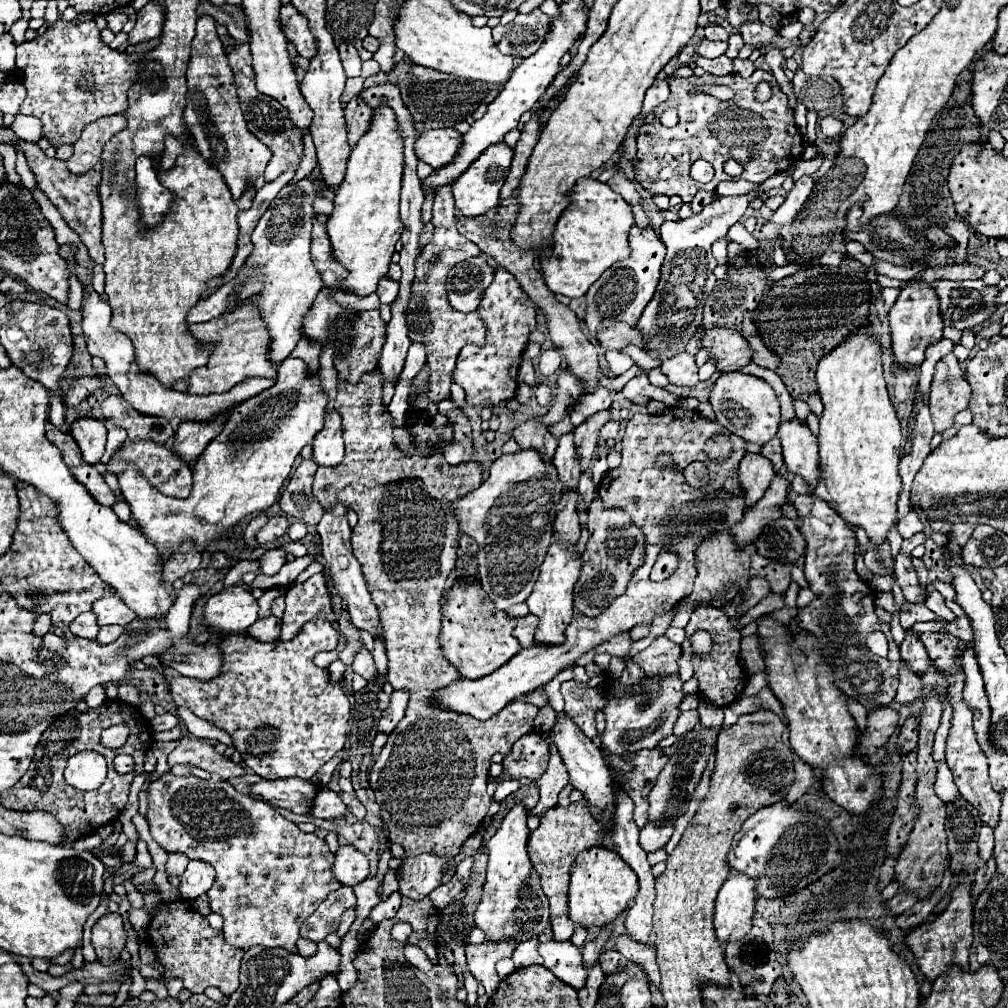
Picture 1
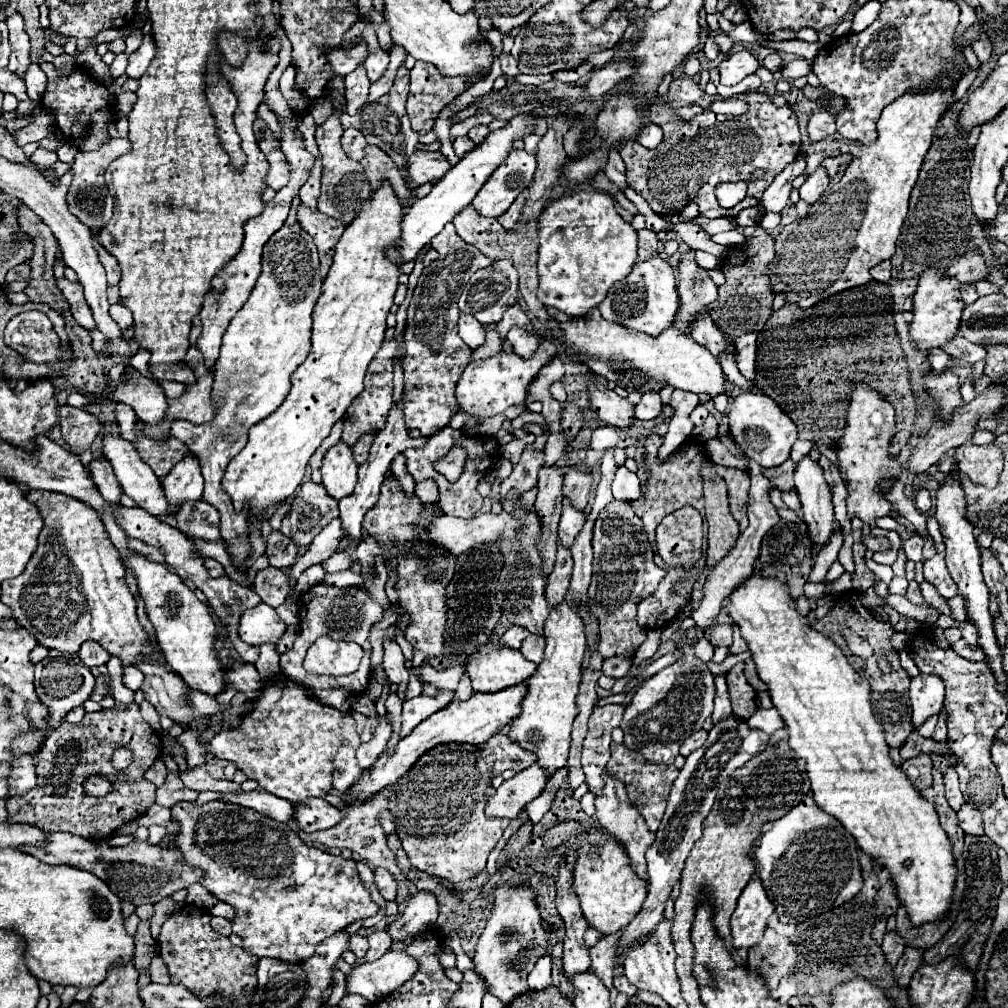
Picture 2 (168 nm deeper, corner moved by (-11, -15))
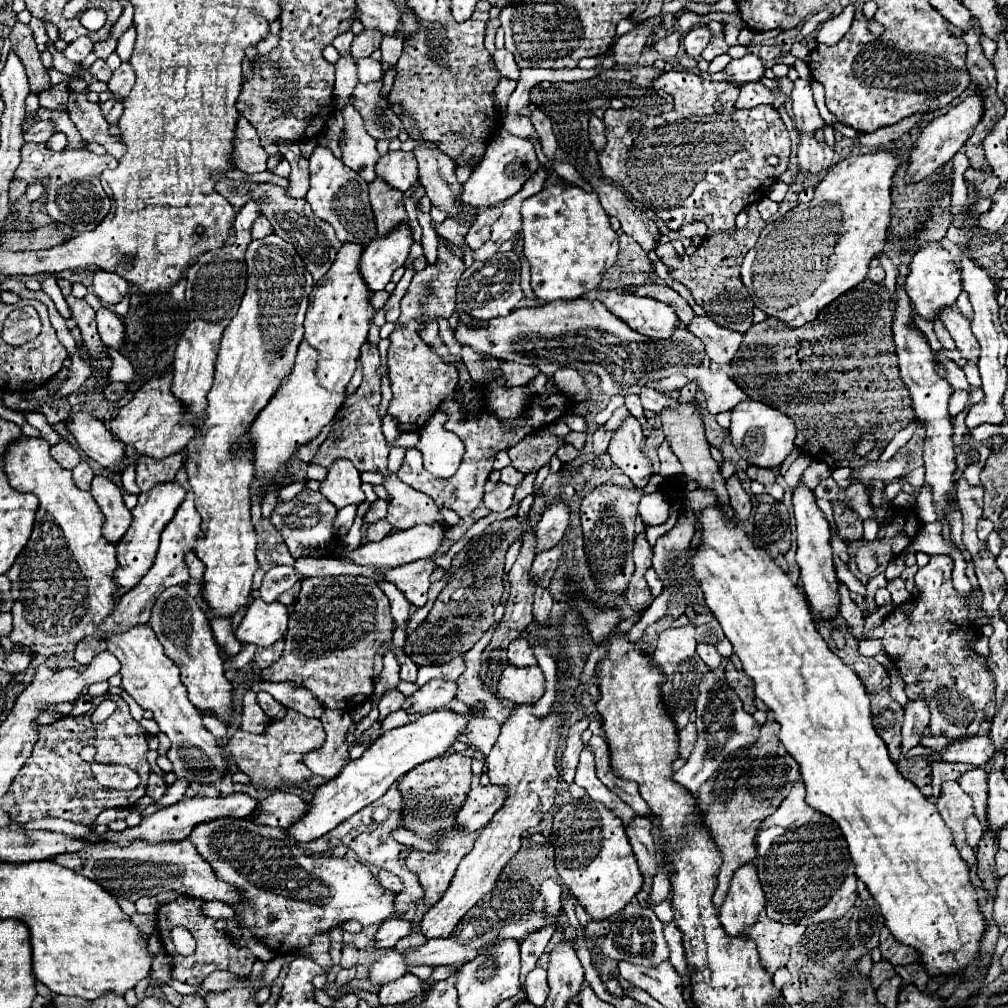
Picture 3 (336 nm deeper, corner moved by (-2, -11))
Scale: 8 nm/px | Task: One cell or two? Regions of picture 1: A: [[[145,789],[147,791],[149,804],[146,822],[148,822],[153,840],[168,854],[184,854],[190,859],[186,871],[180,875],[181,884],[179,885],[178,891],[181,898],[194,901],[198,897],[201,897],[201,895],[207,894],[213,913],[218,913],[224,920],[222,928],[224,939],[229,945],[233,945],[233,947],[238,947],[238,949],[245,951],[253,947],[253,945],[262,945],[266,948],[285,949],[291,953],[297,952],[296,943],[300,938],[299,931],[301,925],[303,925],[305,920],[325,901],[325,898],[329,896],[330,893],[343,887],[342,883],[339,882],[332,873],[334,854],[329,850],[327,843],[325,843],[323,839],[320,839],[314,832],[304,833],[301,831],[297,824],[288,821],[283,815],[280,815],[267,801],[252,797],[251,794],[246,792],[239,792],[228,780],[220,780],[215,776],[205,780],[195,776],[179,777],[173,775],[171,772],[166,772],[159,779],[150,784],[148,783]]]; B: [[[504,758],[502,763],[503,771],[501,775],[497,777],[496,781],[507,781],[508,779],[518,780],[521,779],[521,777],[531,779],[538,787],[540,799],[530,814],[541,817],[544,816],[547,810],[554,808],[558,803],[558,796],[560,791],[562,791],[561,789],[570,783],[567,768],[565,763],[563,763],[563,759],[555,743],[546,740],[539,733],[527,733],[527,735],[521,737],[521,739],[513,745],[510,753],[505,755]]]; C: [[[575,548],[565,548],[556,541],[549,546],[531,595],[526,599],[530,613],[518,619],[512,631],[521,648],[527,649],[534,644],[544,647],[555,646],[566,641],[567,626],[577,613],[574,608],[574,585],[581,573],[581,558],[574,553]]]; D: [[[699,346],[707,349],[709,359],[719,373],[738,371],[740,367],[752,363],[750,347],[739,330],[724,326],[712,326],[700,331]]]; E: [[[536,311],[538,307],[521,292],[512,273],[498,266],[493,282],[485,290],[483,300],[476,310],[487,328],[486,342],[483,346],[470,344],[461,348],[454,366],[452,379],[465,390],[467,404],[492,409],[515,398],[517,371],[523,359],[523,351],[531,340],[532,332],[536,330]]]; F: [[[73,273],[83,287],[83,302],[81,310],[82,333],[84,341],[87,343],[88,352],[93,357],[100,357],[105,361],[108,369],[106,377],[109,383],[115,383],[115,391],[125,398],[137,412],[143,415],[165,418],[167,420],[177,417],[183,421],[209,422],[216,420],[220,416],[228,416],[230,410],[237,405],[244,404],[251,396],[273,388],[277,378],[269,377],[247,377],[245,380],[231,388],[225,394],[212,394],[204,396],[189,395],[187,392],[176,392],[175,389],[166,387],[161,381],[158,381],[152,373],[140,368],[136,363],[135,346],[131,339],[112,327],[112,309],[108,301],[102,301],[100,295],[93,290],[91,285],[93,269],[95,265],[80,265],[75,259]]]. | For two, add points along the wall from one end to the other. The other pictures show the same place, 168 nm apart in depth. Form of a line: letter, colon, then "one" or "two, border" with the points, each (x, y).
A: two, border (190, 860), (204, 860), (214, 870), (214, 879), (207, 893)
B: two, border (549, 741), (547, 745), (549, 751), (547, 764), (544, 771), (534, 781)
C: two, border (530, 613), (537, 618), (537, 625), (533, 633), (534, 643)
D: one
E: one
F: one

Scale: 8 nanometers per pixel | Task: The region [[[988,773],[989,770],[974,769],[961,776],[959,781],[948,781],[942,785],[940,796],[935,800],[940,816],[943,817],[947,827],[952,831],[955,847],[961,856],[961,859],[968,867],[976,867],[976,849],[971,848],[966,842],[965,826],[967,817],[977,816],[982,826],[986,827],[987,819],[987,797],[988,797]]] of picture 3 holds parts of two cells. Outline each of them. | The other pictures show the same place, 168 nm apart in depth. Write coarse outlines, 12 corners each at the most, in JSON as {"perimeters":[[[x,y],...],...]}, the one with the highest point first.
{"perimeters":[[[988,773],[963,774],[960,788],[972,798],[975,816],[987,825]],[[958,781],[943,783],[935,803],[952,831],[961,859],[976,867],[976,849],[967,844],[972,798]]]}

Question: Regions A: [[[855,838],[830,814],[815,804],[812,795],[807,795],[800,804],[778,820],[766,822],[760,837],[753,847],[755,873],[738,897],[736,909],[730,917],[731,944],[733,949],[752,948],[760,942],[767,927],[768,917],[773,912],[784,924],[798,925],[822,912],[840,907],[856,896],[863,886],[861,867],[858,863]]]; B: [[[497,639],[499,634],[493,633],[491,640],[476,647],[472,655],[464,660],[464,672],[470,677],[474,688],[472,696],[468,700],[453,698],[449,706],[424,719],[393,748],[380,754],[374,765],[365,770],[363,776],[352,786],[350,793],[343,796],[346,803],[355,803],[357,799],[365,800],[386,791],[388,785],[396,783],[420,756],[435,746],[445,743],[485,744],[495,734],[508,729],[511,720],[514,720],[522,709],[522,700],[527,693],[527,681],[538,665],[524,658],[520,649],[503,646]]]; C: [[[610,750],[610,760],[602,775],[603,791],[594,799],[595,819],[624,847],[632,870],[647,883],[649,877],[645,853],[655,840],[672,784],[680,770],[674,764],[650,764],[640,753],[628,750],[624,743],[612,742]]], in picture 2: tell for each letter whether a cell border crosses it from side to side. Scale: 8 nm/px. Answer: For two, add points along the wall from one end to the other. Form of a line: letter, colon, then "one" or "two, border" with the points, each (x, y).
A: two, border (754, 874), (761, 881), (765, 894), (775, 911)
B: two, border (526, 682), (515, 683), (494, 692), (474, 691)
C: two, border (605, 771), (614, 775), (623, 784), (629, 801), (654, 833)

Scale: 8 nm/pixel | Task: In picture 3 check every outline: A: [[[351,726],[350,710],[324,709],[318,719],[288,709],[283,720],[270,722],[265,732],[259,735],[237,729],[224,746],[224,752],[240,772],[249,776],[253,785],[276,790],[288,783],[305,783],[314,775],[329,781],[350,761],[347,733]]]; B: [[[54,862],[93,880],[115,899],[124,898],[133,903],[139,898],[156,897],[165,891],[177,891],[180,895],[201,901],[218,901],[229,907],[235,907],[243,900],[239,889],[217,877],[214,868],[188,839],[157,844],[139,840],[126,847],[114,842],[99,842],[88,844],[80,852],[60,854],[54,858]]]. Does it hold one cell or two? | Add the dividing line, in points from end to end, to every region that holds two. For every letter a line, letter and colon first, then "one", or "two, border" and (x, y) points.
A: two, border (321, 719), (325, 738), (319, 747), (309, 751), (302, 758), (302, 762), (313, 775)
B: one

